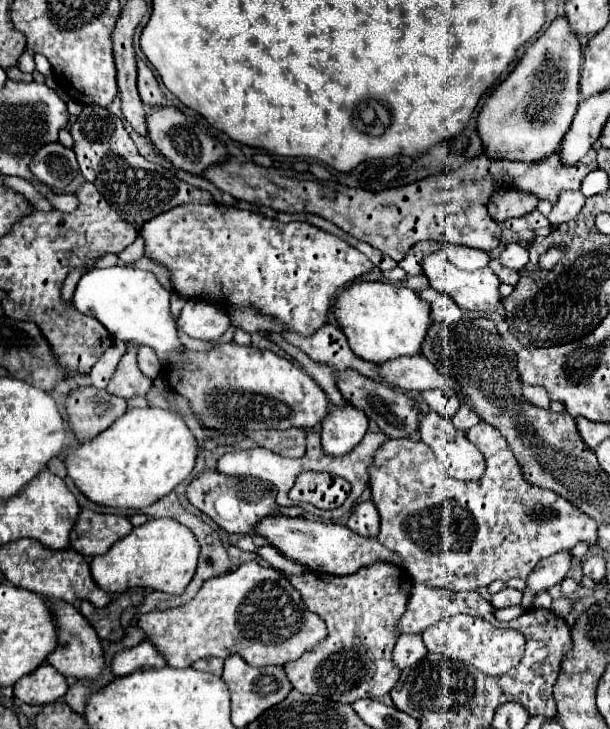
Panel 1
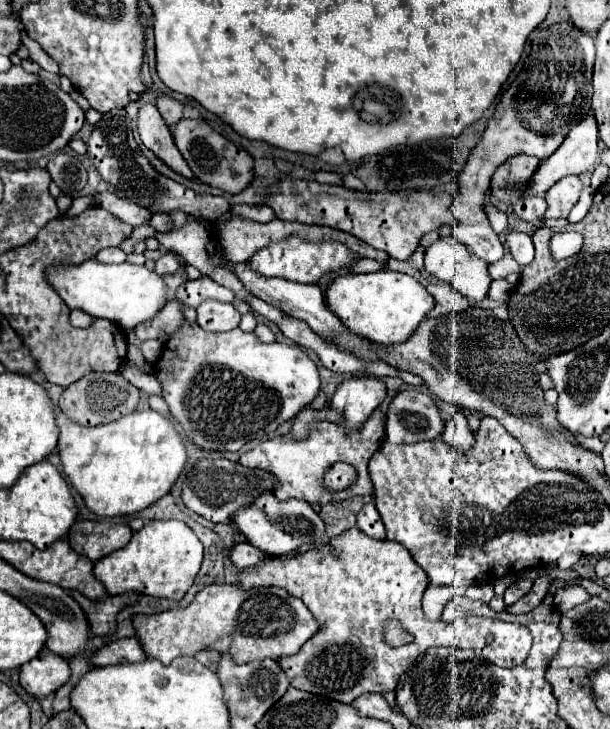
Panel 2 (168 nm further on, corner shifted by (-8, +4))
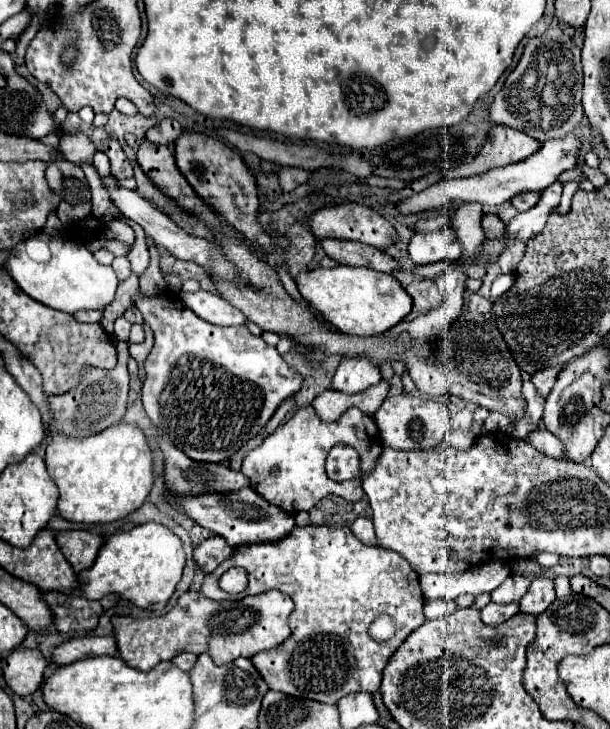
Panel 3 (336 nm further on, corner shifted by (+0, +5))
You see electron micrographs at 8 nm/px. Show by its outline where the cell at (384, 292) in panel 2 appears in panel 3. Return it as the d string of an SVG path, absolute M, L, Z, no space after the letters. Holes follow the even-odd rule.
M339 265L335 269L319 267L313 271L301 271L297 277L297 289L327 321L331 321L335 329L359 337L387 333L409 315L413 305L411 295L391 273L371 271L367 267Z

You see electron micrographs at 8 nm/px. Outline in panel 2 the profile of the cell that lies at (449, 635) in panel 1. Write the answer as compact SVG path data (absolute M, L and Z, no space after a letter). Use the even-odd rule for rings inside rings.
M357 526L331 538L331 542L315 546L303 554L295 554L289 558L267 556L257 566L245 568L239 574L237 586L241 586L243 590L251 590L255 586L281 586L289 594L305 602L305 606L311 610L311 614L319 622L319 632L313 634L295 656L279 658L277 664L287 674L289 684L293 688L321 694L343 704L351 704L357 696L365 692L375 692L375 678L371 676L371 670L375 670L375 650L379 650L379 638L383 638L383 626L389 618L397 618L415 636L411 644L395 650L395 658L391 658L395 666L411 666L413 660L431 646L451 646L451 648L471 648L479 656L483 656L487 662L493 662L503 668L511 668L523 662L523 658L527 658L529 648L531 648L531 632L521 624L509 624L509 622L501 622L501 620L485 618L485 616L457 618L450 624L427 620L421 610L421 596L425 588L429 586L429 580L423 568L413 562L405 546L389 542L389 540L373 540L367 534L363 534Z

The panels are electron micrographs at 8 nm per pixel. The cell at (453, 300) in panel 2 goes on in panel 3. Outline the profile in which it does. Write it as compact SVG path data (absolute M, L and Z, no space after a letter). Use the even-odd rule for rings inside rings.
M421 279L421 281L413 281L411 285L405 287L405 291L413 297L413 309L411 313L405 317L405 321L413 321L415 317L435 309L441 305L443 295L437 289L437 283L433 279Z

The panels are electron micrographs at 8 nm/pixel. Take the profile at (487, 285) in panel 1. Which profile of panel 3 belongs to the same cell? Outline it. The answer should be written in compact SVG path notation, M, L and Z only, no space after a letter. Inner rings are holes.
M449 225L431 231L415 233L409 243L409 257L415 265L429 265L439 261L457 261L461 255L461 245L455 241L455 233Z

